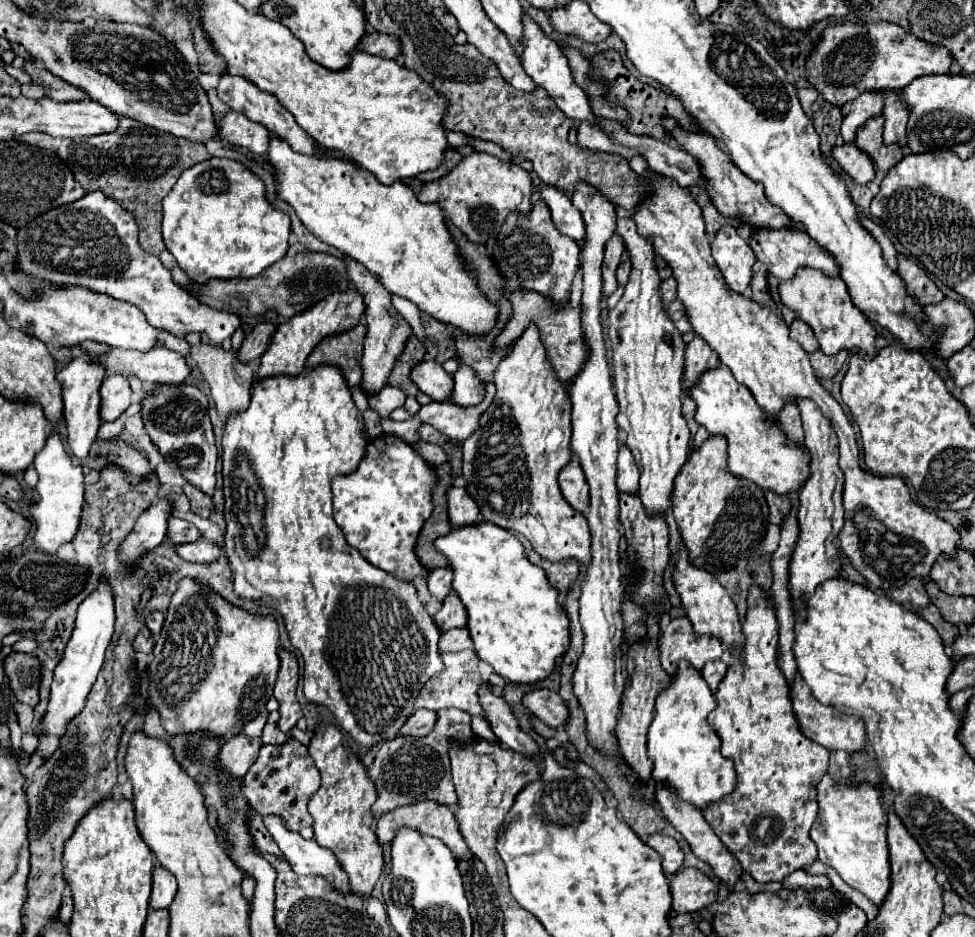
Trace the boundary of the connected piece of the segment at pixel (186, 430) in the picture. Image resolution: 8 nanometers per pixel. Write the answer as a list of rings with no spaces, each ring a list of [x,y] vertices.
[[[155,384],[141,400],[141,418],[151,442],[159,448],[161,456],[169,468],[179,470],[179,474],[195,484],[209,496],[215,490],[215,464],[217,448],[215,436],[207,412],[207,396],[191,384]]]

